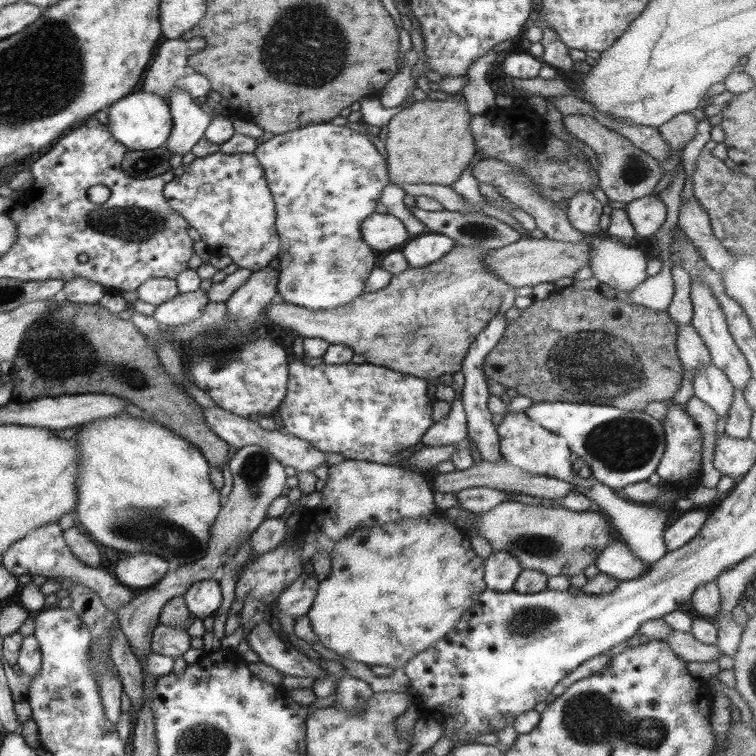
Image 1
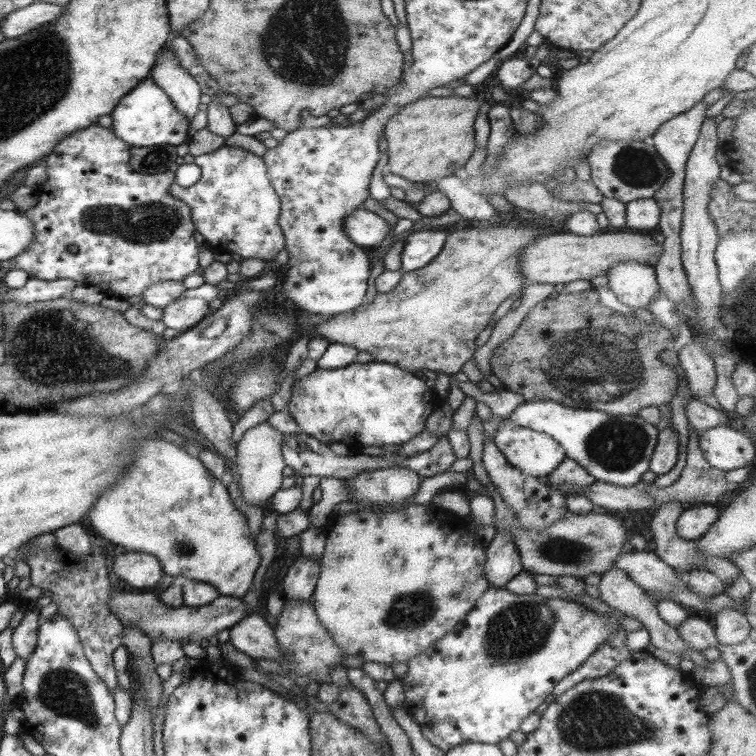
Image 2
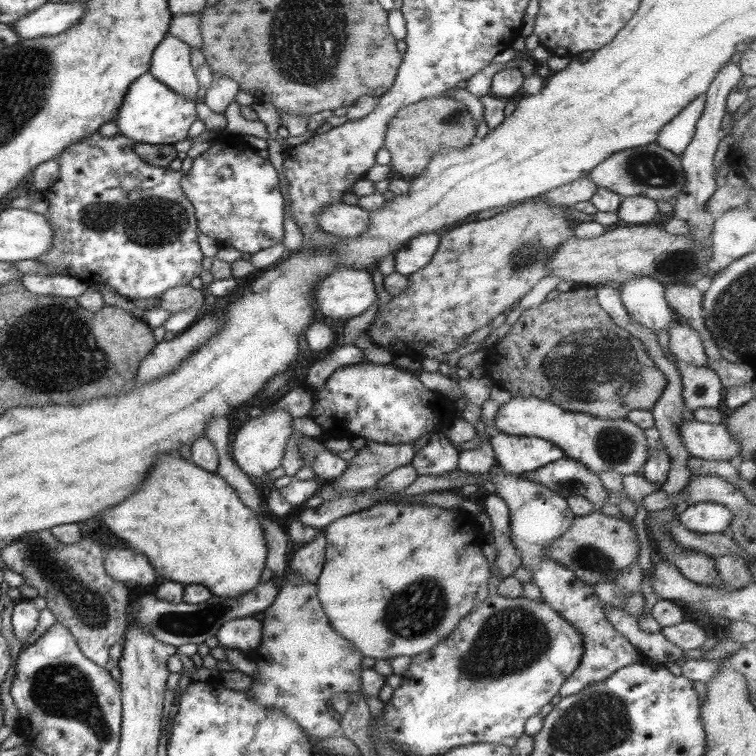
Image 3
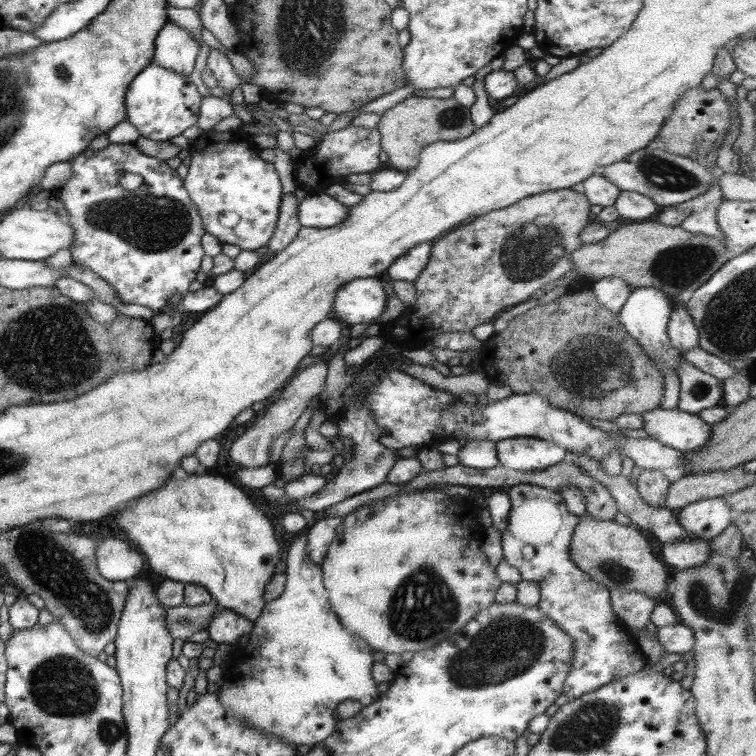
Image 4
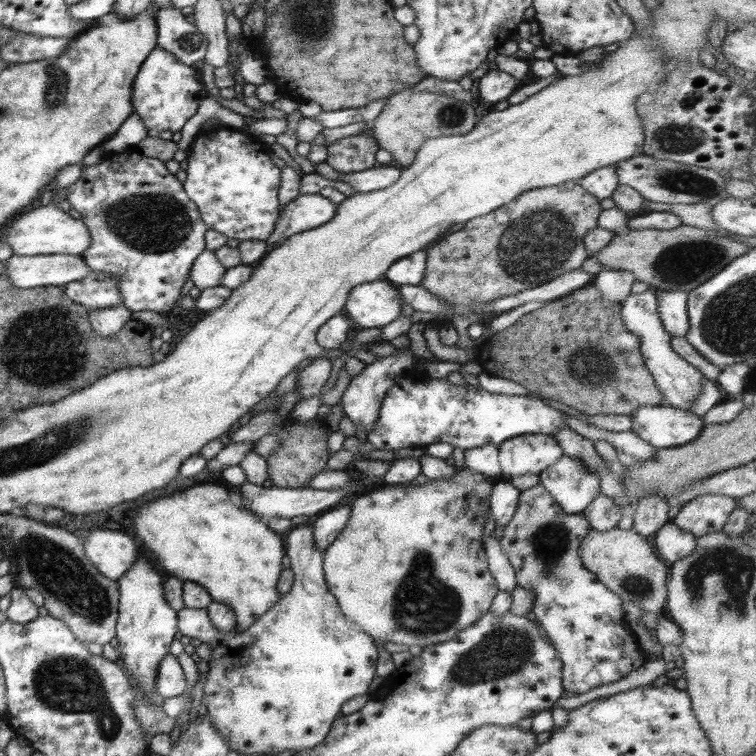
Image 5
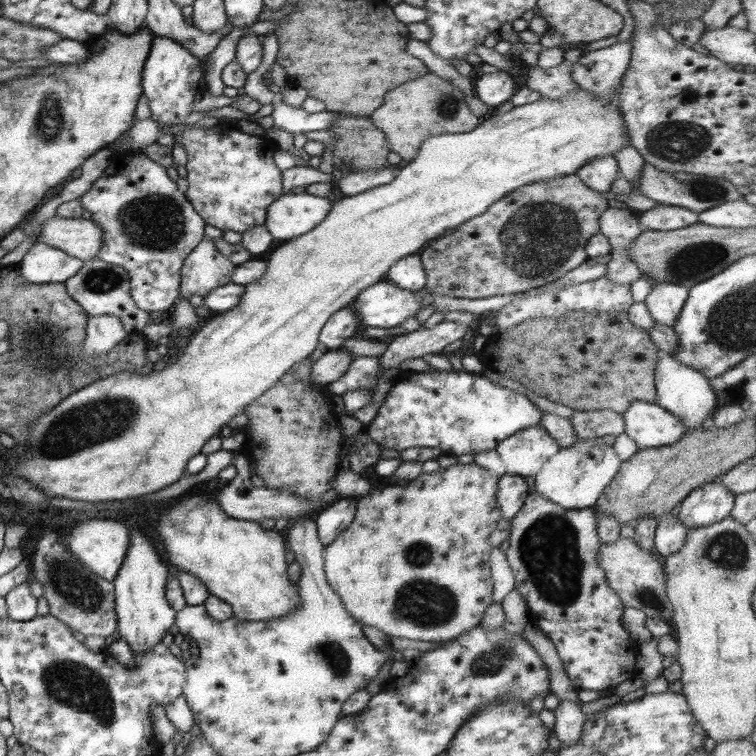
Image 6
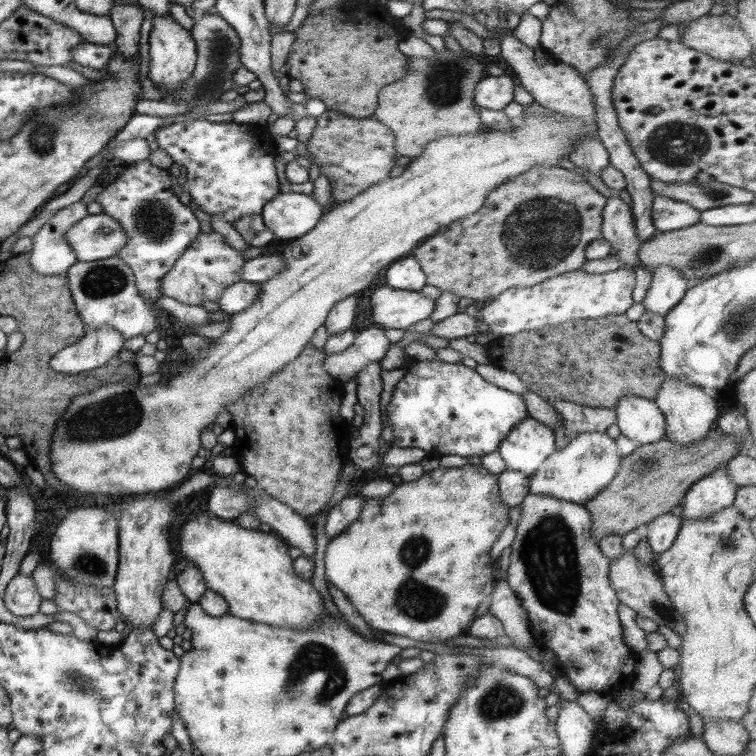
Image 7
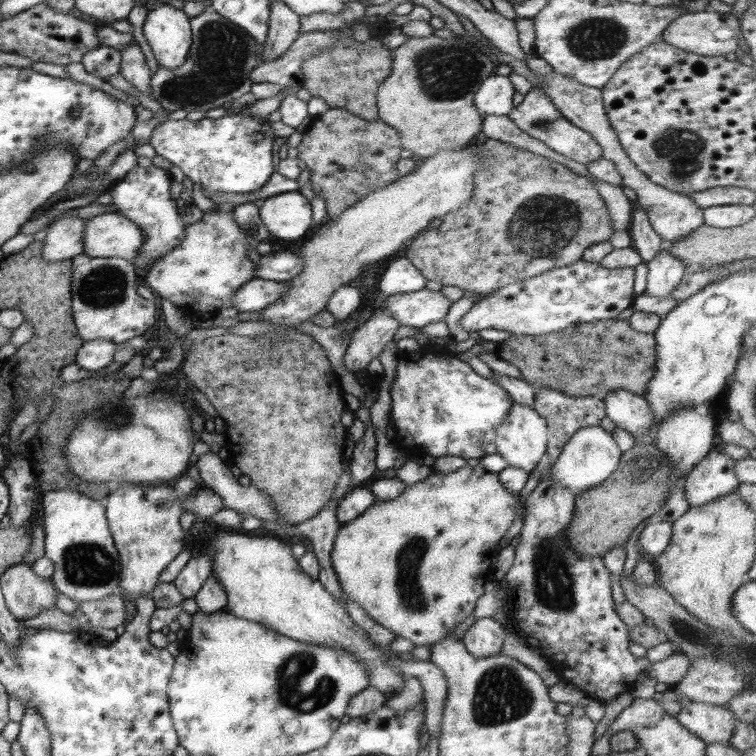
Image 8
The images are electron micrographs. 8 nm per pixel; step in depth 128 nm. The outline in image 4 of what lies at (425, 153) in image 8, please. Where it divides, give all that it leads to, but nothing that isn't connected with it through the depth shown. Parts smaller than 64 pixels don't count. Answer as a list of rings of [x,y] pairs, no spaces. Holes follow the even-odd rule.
[[[411,96],[404,98],[389,110],[382,112],[379,122],[377,122],[376,130],[380,135],[380,148],[387,154],[391,169],[406,173],[412,171],[419,164],[419,154],[421,154],[421,150],[425,148],[425,145],[429,145],[431,142],[451,142],[467,138],[467,136],[470,136],[475,131],[475,127],[471,123],[469,107],[455,102],[453,96],[443,99]]]

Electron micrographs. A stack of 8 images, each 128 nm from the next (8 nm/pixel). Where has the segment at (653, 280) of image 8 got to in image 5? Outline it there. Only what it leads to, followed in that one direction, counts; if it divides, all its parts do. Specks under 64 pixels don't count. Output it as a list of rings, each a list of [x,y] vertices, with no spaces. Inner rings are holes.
[[[665,289],[656,298],[656,313],[663,330],[671,337],[683,337],[688,327],[686,300],[688,292]]]

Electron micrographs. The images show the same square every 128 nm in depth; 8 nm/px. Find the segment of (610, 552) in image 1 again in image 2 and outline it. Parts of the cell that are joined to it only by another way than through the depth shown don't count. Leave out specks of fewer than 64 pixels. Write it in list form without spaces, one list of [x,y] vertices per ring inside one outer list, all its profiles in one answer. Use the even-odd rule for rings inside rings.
[[[636,549],[629,553],[621,553],[617,560],[612,564],[613,568],[619,569],[635,583],[640,586],[646,594],[658,594],[658,596],[666,596],[672,602],[678,603],[683,608],[695,608],[697,611],[708,611],[711,614],[721,611],[721,609],[735,609],[735,602],[725,593],[714,594],[707,602],[703,602],[704,598],[694,593],[686,582],[687,577],[673,570],[667,563],[664,563],[654,552]]]

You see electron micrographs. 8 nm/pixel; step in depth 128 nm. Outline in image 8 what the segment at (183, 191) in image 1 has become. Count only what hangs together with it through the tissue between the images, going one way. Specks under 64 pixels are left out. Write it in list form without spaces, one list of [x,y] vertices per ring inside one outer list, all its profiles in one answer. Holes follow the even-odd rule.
[[[235,114],[217,119],[203,117],[195,122],[186,118],[167,119],[153,127],[148,144],[155,155],[177,166],[191,182],[198,183],[203,195],[216,191],[219,194],[246,195],[261,189],[273,174],[273,139],[275,134],[267,118]]]

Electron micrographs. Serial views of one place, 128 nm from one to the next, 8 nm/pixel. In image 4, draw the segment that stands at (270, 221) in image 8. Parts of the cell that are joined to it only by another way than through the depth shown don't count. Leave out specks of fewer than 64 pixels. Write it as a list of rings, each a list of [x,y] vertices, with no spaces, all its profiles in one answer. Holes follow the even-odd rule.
[[[323,192],[317,194],[300,194],[297,206],[298,223],[307,228],[326,229],[339,224],[346,216],[349,208],[343,206]]]

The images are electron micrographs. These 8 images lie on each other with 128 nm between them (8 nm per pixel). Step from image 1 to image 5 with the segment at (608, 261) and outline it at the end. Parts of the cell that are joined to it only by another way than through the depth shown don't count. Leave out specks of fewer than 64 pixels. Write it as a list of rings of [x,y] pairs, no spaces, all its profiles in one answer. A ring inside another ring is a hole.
[[[654,290],[627,295],[620,303],[619,315],[621,324],[631,334],[639,337],[644,365],[663,397],[663,404],[679,410],[689,410],[690,402],[700,393],[704,376],[685,359],[677,356],[672,347],[669,346],[670,335],[663,330],[661,321],[657,318]]]

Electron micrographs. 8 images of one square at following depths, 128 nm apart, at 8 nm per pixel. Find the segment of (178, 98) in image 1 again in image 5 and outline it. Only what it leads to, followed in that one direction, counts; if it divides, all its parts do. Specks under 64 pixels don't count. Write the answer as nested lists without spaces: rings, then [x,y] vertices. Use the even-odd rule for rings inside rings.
[[[159,7],[154,12],[154,23],[157,29],[157,46],[170,52],[179,62],[192,66],[200,63],[204,57],[208,42],[194,24],[185,20],[175,7]]]

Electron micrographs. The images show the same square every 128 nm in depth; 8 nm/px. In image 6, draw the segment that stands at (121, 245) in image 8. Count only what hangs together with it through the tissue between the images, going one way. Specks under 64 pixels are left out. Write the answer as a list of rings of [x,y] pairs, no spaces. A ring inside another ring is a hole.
[[[56,214],[42,225],[36,241],[54,246],[79,261],[91,261],[102,245],[102,228],[91,219],[59,218]]]

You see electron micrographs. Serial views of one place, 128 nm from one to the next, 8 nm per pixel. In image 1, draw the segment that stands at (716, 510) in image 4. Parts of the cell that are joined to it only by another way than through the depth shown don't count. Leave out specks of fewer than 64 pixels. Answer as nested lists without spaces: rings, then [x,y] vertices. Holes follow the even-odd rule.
[[[697,508],[685,510],[673,524],[664,530],[666,550],[675,550],[687,544],[699,532],[708,515]]]

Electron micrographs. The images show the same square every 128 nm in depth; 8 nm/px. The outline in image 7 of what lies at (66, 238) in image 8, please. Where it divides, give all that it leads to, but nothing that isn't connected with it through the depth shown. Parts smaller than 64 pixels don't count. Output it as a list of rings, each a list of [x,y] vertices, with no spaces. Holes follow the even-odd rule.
[[[79,200],[59,209],[32,237],[29,266],[41,275],[65,275],[76,262],[73,249],[65,240],[66,230],[87,215],[86,206]]]

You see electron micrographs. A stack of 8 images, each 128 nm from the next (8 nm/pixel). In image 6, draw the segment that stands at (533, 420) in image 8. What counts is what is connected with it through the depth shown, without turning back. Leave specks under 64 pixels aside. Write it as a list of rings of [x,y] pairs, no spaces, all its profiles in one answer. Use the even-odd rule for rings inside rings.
[[[537,424],[516,430],[494,449],[503,462],[507,475],[525,478],[533,476],[559,447],[558,442]]]

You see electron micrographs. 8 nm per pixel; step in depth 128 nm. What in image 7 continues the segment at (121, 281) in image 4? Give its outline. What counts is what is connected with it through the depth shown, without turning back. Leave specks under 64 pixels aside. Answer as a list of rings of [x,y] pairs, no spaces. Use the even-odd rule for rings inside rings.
[[[148,161],[124,164],[118,177],[109,182],[93,202],[100,205],[101,213],[119,222],[127,235],[127,244],[115,257],[131,270],[139,294],[145,300],[158,299],[162,295],[160,278],[171,270],[175,260],[200,231],[191,210],[173,194],[168,170],[152,166]]]

